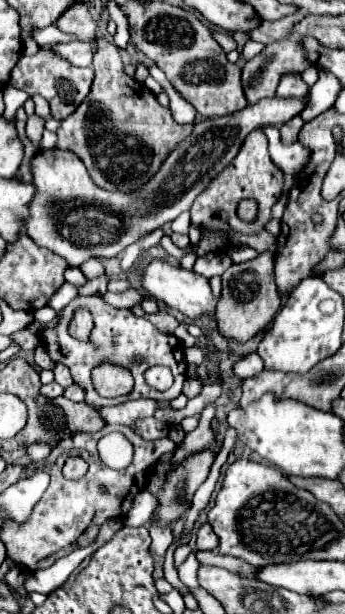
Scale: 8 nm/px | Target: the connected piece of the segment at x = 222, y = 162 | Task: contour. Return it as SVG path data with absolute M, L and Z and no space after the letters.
M265 98L259 100L257 104L249 104L243 110L229 114L229 116L221 116L221 118L207 118L195 124L193 132L189 134L189 138L185 138L171 154L169 158L163 162L161 170L137 192L131 194L121 194L121 192L107 192L99 186L95 186L83 166L83 162L65 150L41 150L33 162L33 182L37 186L37 194L35 200L31 202L31 218L25 222L25 230L27 236L31 236L39 246L51 250L53 254L65 258L69 262L69 266L79 266L85 260L93 258L113 258L119 256L129 244L137 242L141 236L161 228L167 222L173 222L181 212L187 212L193 204L193 200L197 198L199 192L205 190L207 182L219 174L239 152L245 136L251 130L263 128L263 126L279 126L285 124L287 120L291 120L293 116L299 116L303 112L303 108L307 106L305 98Z

